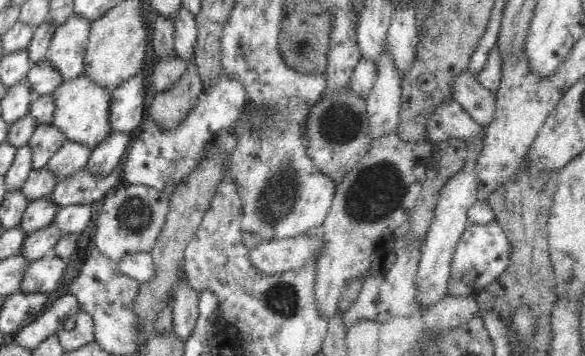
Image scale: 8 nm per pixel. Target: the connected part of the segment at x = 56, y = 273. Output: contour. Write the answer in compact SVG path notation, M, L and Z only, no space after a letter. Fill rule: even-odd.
M55 254L30 262L19 289L22 292L49 294L57 288L66 267L67 263Z

